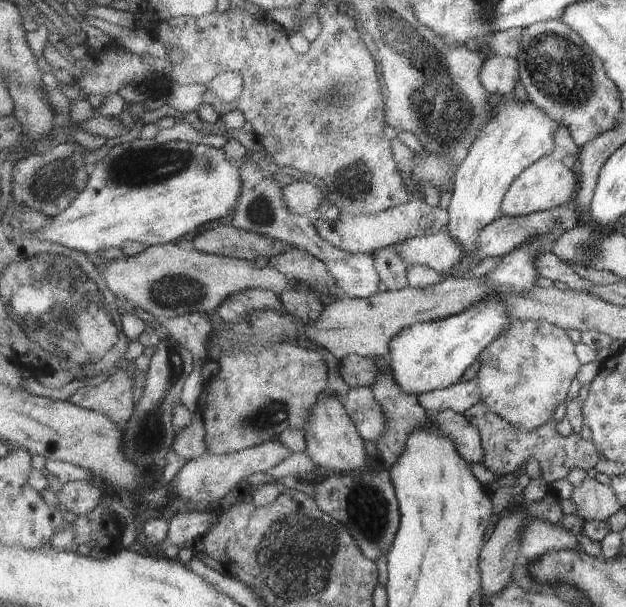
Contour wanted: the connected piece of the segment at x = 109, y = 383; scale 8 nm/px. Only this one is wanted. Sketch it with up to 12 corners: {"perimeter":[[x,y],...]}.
{"perimeter":[[119,370],[70,400],[126,425],[136,411],[135,375]]}

